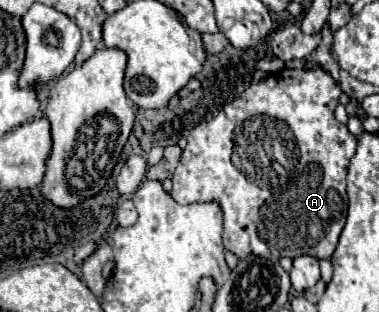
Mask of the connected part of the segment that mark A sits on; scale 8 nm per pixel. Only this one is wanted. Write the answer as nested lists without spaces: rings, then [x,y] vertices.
[[[320,67],[316,69],[282,69],[278,73],[268,75],[266,79],[250,85],[238,99],[228,103],[212,121],[198,123],[190,133],[188,133],[188,145],[182,151],[180,163],[172,175],[174,189],[172,189],[172,199],[180,205],[190,205],[190,203],[220,203],[222,209],[222,219],[224,219],[224,247],[232,251],[238,259],[244,259],[246,255],[258,255],[258,257],[268,257],[272,261],[278,261],[280,257],[298,257],[298,255],[312,255],[316,259],[330,259],[336,245],[338,237],[344,229],[346,223],[346,173],[348,165],[352,161],[352,155],[356,153],[356,139],[350,135],[348,127],[338,123],[334,119],[334,109],[340,99],[340,85]]]

